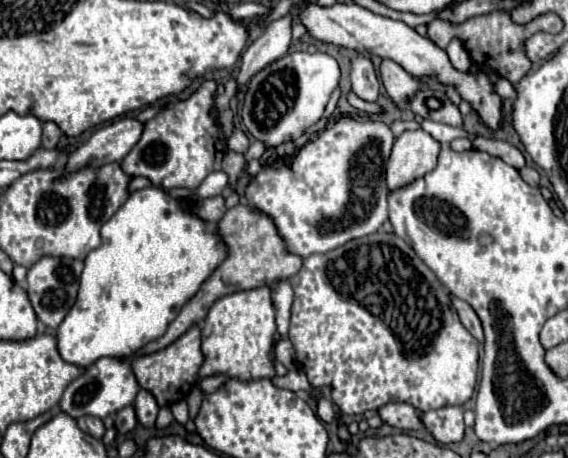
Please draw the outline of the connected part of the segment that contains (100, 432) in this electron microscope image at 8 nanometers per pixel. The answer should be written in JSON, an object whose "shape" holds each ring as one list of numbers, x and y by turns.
{"shape":[[84,416,82,422,84,422,84,426,86,426,84,430,86,430,90,436,94,436,94,438,102,438,102,436,104,436,104,424,102,424,100,418]]}

